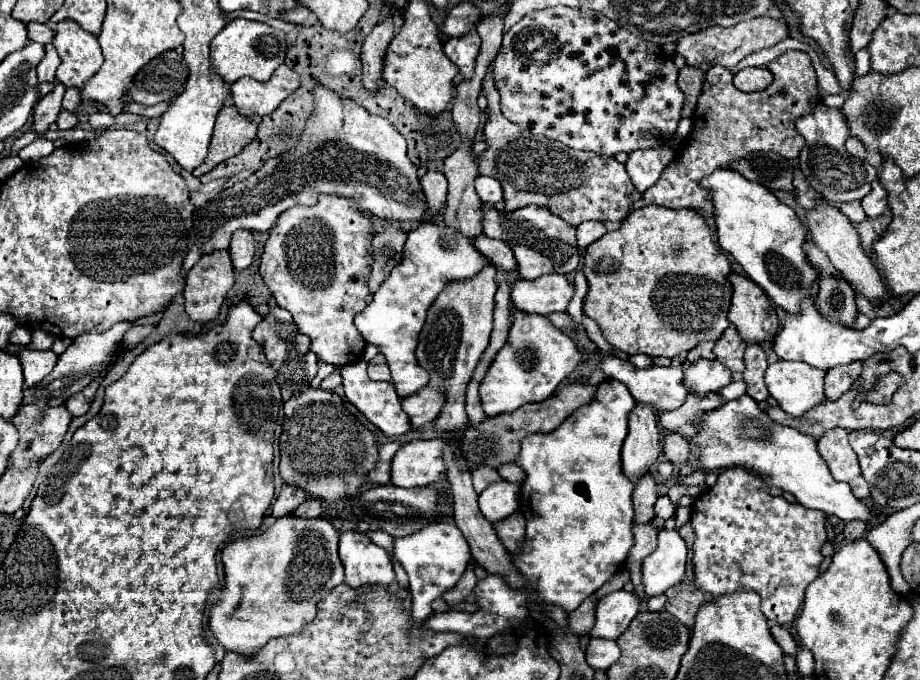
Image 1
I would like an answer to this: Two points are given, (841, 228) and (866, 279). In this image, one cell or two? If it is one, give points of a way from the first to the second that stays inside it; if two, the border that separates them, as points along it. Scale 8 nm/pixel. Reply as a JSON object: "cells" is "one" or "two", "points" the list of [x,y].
{"cells":"one","points":[[863,277]]}

